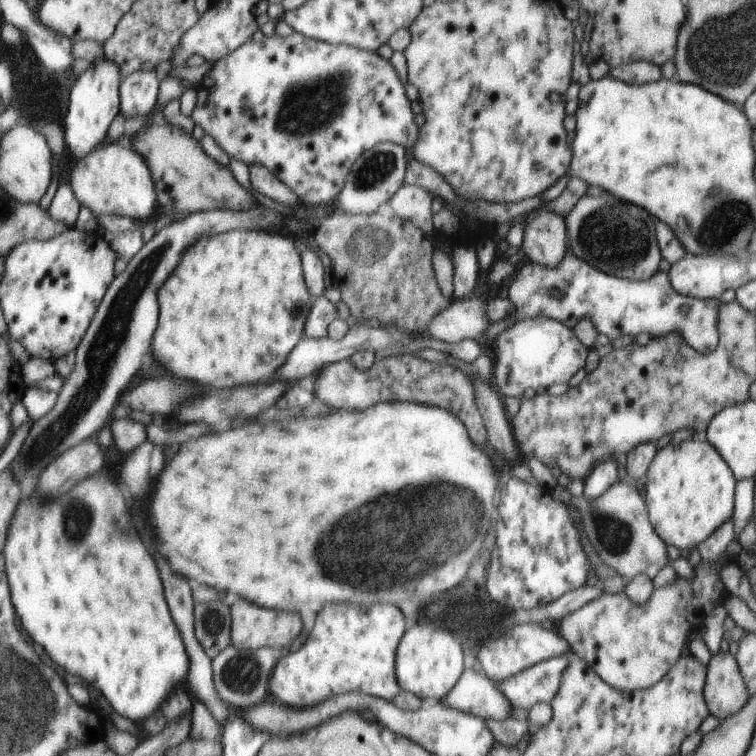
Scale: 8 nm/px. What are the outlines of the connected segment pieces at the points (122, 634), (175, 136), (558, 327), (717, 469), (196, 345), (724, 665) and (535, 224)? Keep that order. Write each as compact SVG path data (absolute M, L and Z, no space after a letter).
M108 476L80 482L72 494L58 498L58 502L42 502L38 498L20 502L4 552L19 620L31 640L37 646L44 644L60 666L107 694L118 714L140 720L144 714L138 712L146 712L150 718L170 696L187 688L190 660L182 632L172 616L158 564L134 524L130 504Z
M158 118L140 130L130 143L134 150L145 155L153 169L154 178L157 179L158 196L161 199L160 207L174 214L190 214L200 211L209 211L220 208L230 208L230 210L250 210L257 203L251 192L246 190L237 181L228 166L216 162L211 156L208 156L200 146L200 140L194 138L194 134L186 134L178 124L172 124L161 118Z
M524 318L494 340L492 377L506 397L522 399L536 391L538 386L568 383L568 380L586 364L586 348L576 332L552 318Z
M695 436L680 444L668 442L655 454L646 476L650 522L670 546L691 550L733 518L737 481L717 448L706 438Z
M234 229L226 234L216 234L212 238L202 238L194 244L194 248L190 247L186 250L186 254L182 262L182 266L178 266L174 270L174 274L170 280L161 288L161 321L159 322L157 333L153 340L153 352L156 352L158 360L172 370L174 374L178 374L180 378L188 378L198 382L200 386L216 386L216 388L232 388L238 384L246 384L246 382L258 382L268 380L270 376L276 373L284 365L292 355L292 350L296 348L302 332L304 332L304 320L308 318L310 306L312 306L311 292L305 278L302 278L302 266L300 266L300 256L294 248L292 238L282 236L281 230L258 230L258 229Z
M729 652L713 655L707 666L704 700L710 716L714 716L722 722L726 718L734 717L737 713L740 713L748 704L751 696L748 687L745 685L744 676L740 676L740 664L736 664L736 656Z
M542 207L528 212L523 219L525 241L521 249L526 259L540 266L556 268L569 252L565 217Z

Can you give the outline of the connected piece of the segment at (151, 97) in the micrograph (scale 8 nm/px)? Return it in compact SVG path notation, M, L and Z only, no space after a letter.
M156 71L134 72L122 82L122 110L126 118L148 116L158 106L161 84Z

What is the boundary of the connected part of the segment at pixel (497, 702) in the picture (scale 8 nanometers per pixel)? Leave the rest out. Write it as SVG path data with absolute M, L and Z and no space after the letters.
M466 669L440 702L452 710L465 711L466 714L478 715L486 720L502 722L512 714L512 704L500 692L500 688L494 686L484 672L475 672L473 669Z

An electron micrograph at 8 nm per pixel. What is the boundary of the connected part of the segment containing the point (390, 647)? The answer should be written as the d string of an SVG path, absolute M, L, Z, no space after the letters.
M351 603L324 607L311 619L312 636L300 650L278 658L268 692L295 707L312 708L329 697L356 691L392 701L400 692L394 676L394 656L406 632L402 612L391 603L377 603L373 608Z

